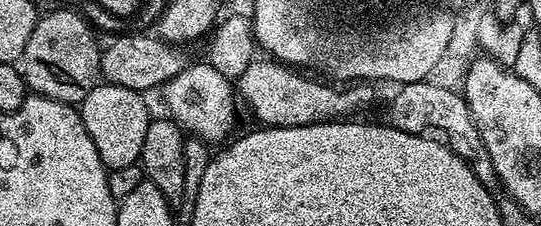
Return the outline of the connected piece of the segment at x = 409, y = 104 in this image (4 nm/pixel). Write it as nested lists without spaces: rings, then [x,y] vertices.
[[[424,81],[422,83],[404,83],[399,91],[391,99],[391,108],[387,115],[390,126],[401,129],[405,133],[420,135],[426,139],[432,139],[438,143],[444,143],[453,153],[466,161],[473,169],[477,178],[488,189],[496,186],[493,161],[481,141],[481,133],[477,133],[477,125],[473,125],[473,117],[469,113],[467,103],[458,90],[450,91],[439,83]]]

